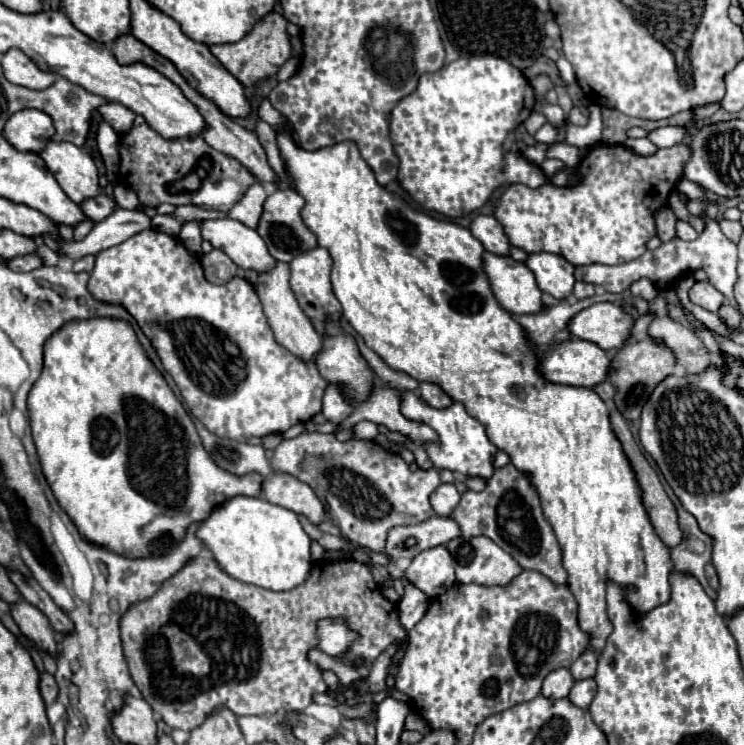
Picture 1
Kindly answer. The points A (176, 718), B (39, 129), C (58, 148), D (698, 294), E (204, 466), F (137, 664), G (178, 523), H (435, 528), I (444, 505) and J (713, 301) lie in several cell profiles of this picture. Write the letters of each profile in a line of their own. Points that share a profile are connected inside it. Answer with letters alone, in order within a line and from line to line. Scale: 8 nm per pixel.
A F
B
C
D J
E G
H
I

